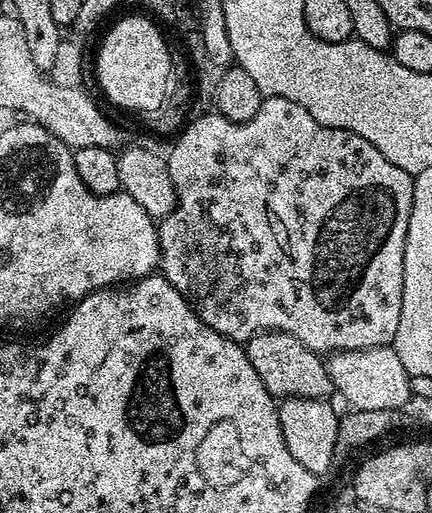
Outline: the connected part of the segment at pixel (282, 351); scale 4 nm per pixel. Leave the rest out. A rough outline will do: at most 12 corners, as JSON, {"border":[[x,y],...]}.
{"border":[[289,333],[246,348],[272,397],[333,396],[325,358]]}

